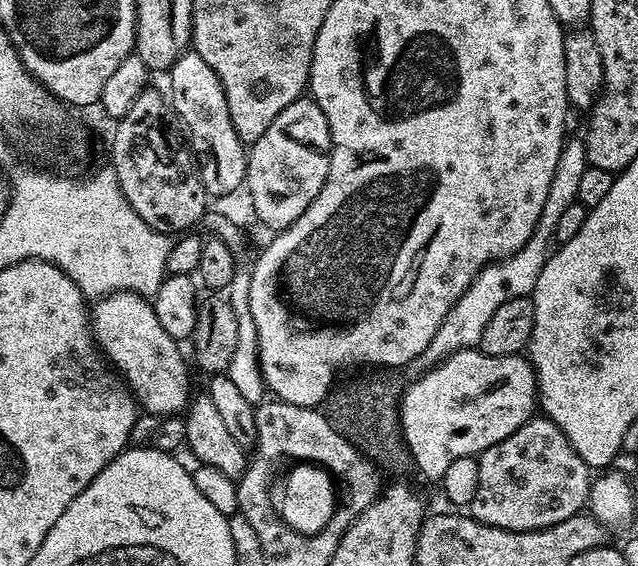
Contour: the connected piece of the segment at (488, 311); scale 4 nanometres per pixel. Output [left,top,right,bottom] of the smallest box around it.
[411,137,588,372]

